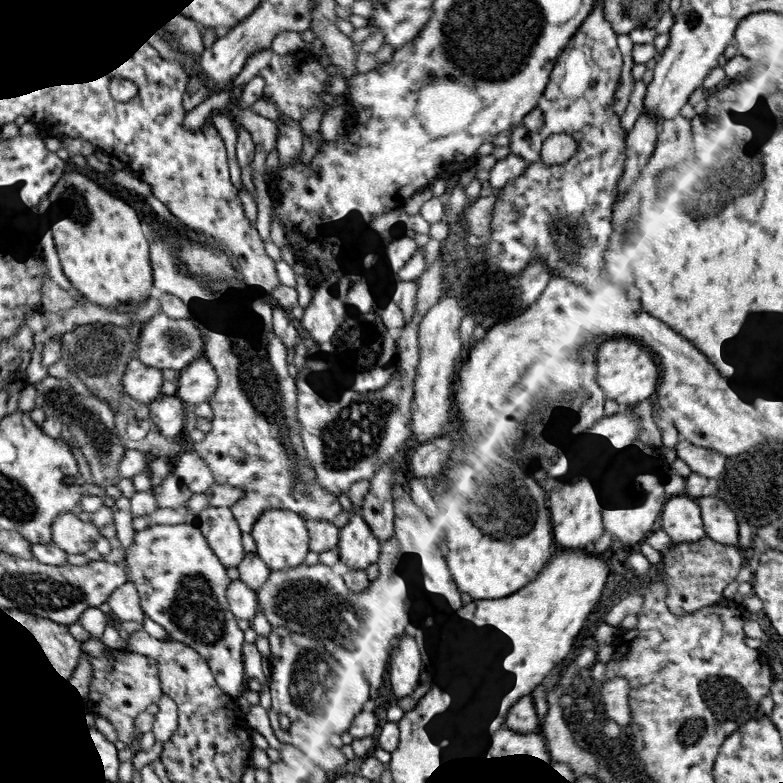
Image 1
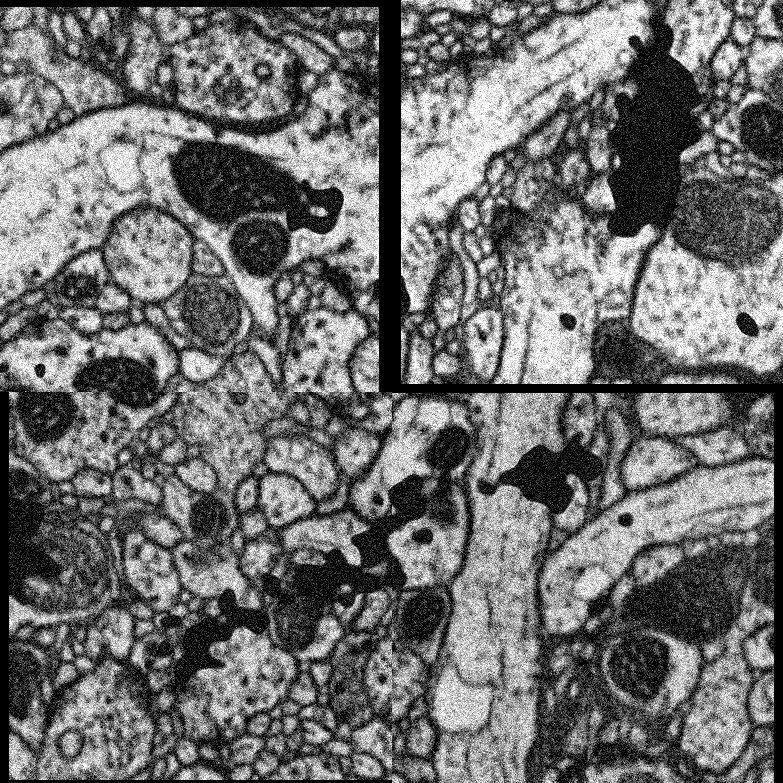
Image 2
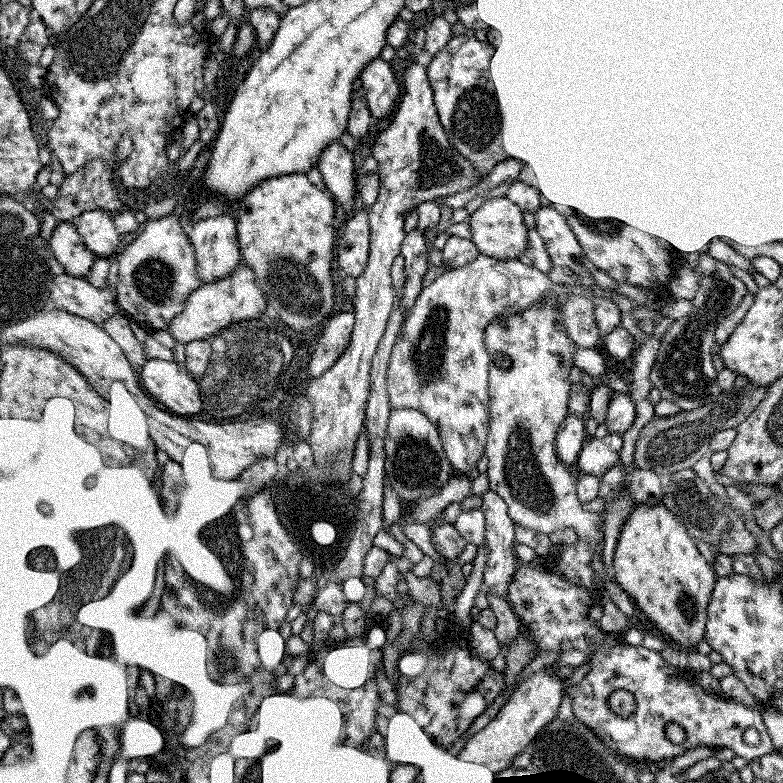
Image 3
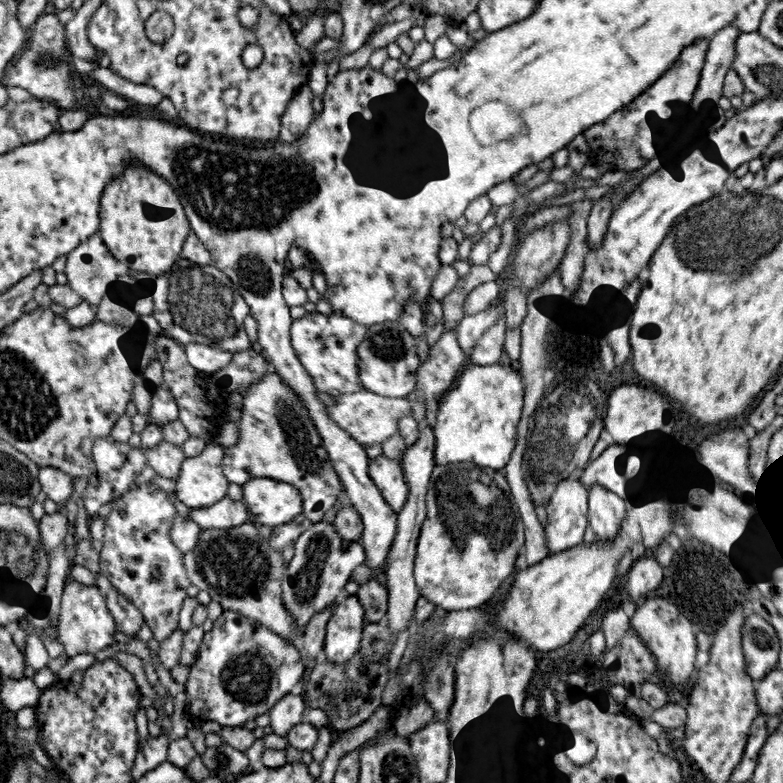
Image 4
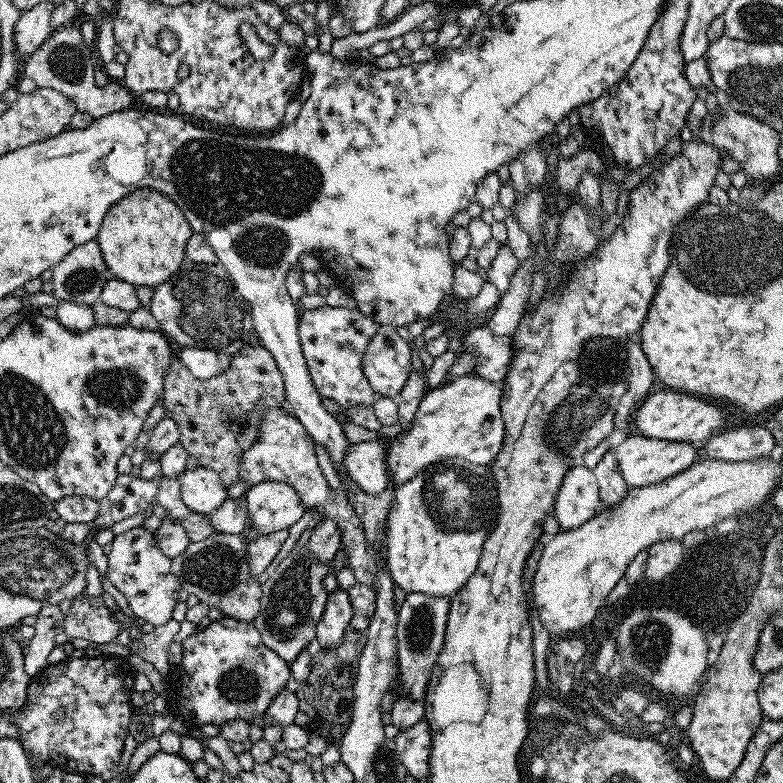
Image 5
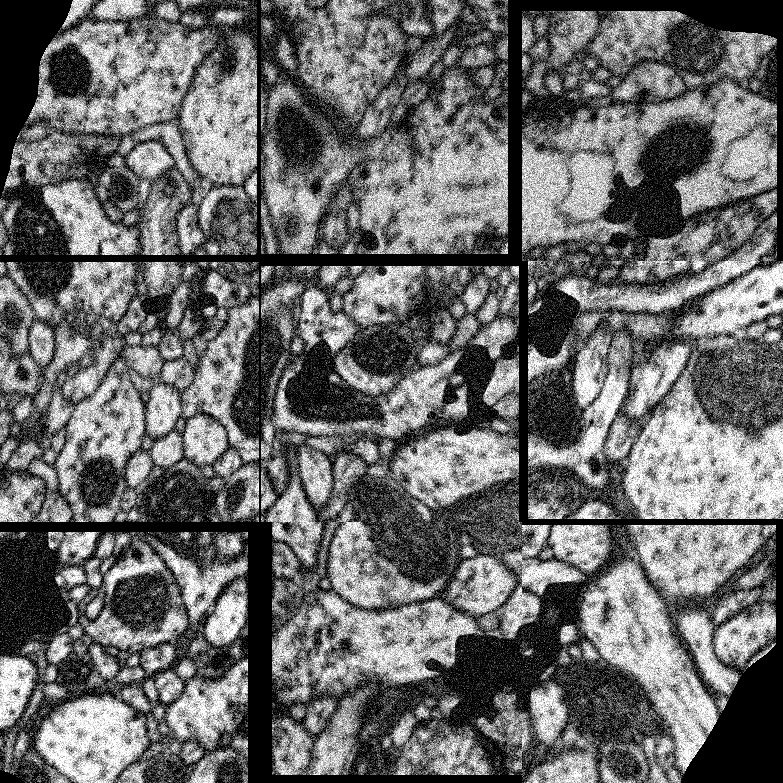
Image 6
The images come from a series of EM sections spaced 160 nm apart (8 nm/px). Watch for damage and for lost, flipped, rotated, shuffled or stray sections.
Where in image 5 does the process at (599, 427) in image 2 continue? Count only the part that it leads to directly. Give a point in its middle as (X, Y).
(612, 487)

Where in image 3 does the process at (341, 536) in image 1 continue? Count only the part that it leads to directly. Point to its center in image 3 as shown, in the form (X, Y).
(415, 247)

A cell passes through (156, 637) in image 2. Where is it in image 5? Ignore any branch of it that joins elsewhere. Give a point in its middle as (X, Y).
(152, 648)

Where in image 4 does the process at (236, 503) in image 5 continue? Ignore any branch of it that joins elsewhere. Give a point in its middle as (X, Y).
(227, 513)

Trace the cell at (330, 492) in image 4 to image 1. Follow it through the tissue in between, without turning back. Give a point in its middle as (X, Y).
(256, 446)

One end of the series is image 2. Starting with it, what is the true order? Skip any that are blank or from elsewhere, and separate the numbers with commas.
2, 5, 4, 6, 1, 3

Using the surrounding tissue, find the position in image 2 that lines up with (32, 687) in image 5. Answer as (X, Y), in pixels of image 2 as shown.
(48, 706)

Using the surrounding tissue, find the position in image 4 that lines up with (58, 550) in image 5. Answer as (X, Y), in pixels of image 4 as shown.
(50, 535)

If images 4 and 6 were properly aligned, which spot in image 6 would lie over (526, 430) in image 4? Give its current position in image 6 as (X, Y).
(481, 504)

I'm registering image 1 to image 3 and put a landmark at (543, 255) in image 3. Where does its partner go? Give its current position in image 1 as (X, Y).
(237, 521)

